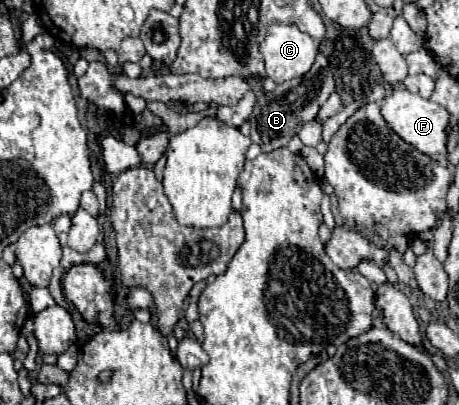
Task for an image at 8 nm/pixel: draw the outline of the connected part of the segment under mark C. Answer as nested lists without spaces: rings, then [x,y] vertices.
[[[274,23],[268,27],[268,33],[260,43],[260,53],[266,63],[266,75],[274,83],[284,83],[310,71],[318,45],[298,27]]]

